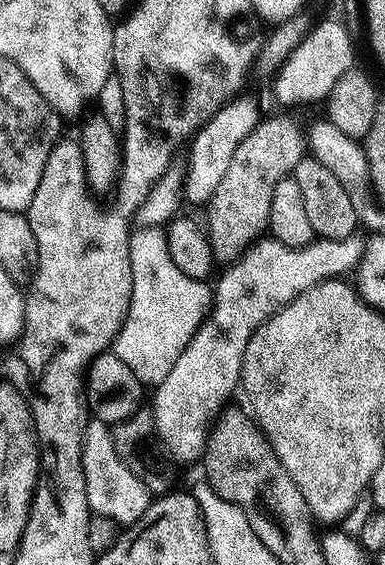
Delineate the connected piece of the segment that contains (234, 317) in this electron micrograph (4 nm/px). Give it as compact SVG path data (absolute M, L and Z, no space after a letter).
M355 234L343 240L315 239L314 243L303 248L289 248L284 242L273 238L262 238L250 245L245 252L215 283L212 288L212 303L205 320L196 330L192 342L184 346L180 358L168 370L168 378L160 382L154 389L154 430L157 439L166 447L171 461L179 460L182 464L197 465L202 459L202 451L206 449L206 433L210 430L214 417L227 405L230 395L239 391L242 383L242 363L244 350L252 338L252 334L270 316L275 316L284 305L290 304L302 292L324 280L345 277L345 272L353 273L362 260L364 240Z

